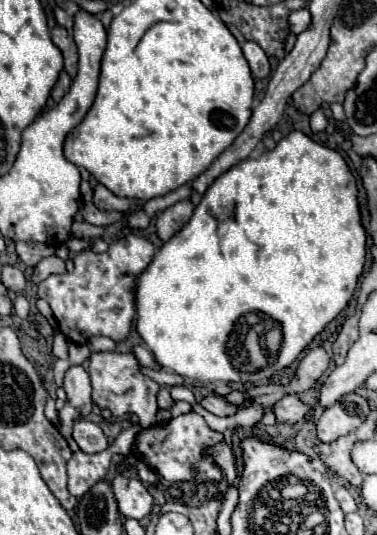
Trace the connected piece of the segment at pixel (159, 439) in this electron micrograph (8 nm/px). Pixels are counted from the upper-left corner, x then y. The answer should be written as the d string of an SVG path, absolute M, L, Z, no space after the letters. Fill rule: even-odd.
M189 412L189 414L183 414L179 418L171 418L165 426L153 426L153 428L147 428L143 430L137 440L135 440L135 454L143 460L147 460L147 464L159 474L163 476L165 480L169 482L181 482L181 480L209 480L209 482L219 482L223 472L221 468L213 462L211 456L205 456L205 448L223 440L223 436L215 430L211 430L207 426L207 422L195 414L195 412ZM193 466L197 466L197 474L193 472Z

